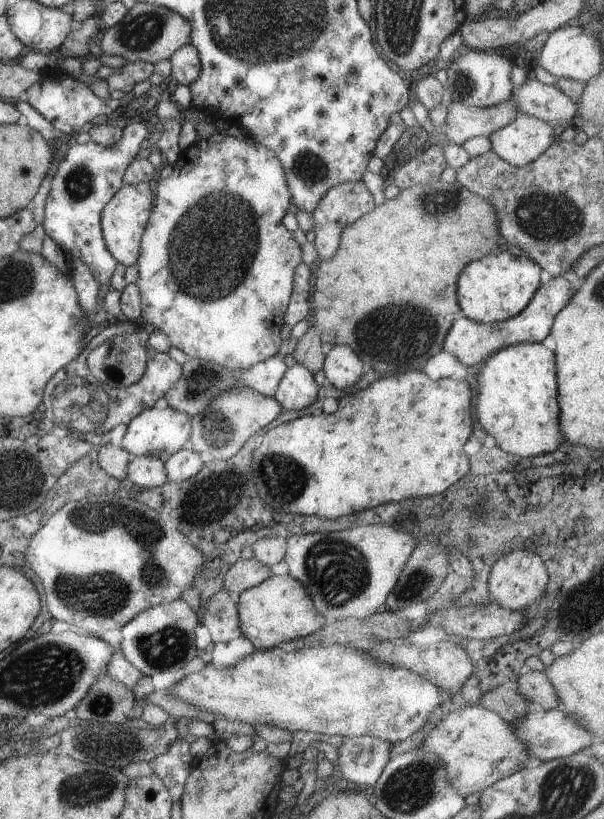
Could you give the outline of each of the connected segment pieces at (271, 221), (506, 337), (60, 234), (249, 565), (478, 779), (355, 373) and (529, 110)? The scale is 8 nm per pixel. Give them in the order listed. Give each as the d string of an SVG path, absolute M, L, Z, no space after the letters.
M223 134L199 140L194 146L183 150L173 164L172 175L155 181L153 189L156 200L141 238L139 257L135 264L139 272L136 284L141 294L141 322L149 322L154 329L162 331L169 338L170 346L179 348L190 359L205 360L232 370L247 369L274 356L283 341L280 328L284 324L285 310L290 304L296 266L302 262L301 246L294 239L293 232L282 224L282 218L290 208L291 196L280 159L273 150L254 142L250 136L236 138Z
M556 276L549 282L540 285L522 312L502 322L482 324L460 314L446 333L442 351L446 351L455 356L460 363L471 367L479 362L484 362L489 356L503 348L516 346L520 343L541 343L546 336L551 334L554 317L566 306L574 294L574 291L570 290L571 288L571 284L566 278Z
M145 122L130 123L123 128L116 144L101 145L92 140L85 144L70 143L70 149L59 163L45 200L45 215L41 222L45 234L59 244L64 252L80 258L89 266L99 284L110 283L117 264L105 245L101 212L114 193L125 184L125 170L140 152L140 144L148 135Z
M238 560L230 572L224 578L225 589L233 595L240 594L246 589L258 586L273 575L269 566L258 562L258 560Z
M480 705L460 707L442 717L419 748L433 753L445 767L450 786L464 798L481 793L502 777L530 765L531 757L510 726L498 713Z
M333 345L327 348L322 371L330 384L344 390L362 378L364 364L349 346Z
M528 79L523 85L514 87L512 94L519 114L539 118L553 127L577 125L578 105L556 84Z

